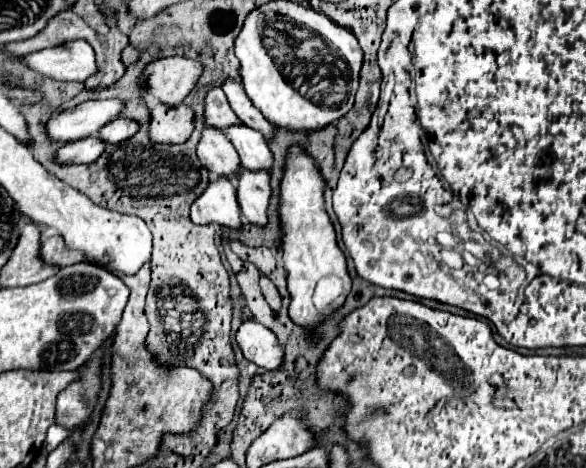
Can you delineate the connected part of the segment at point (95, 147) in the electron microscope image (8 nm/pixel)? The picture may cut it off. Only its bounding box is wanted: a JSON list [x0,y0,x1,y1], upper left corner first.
[56,134,106,164]

